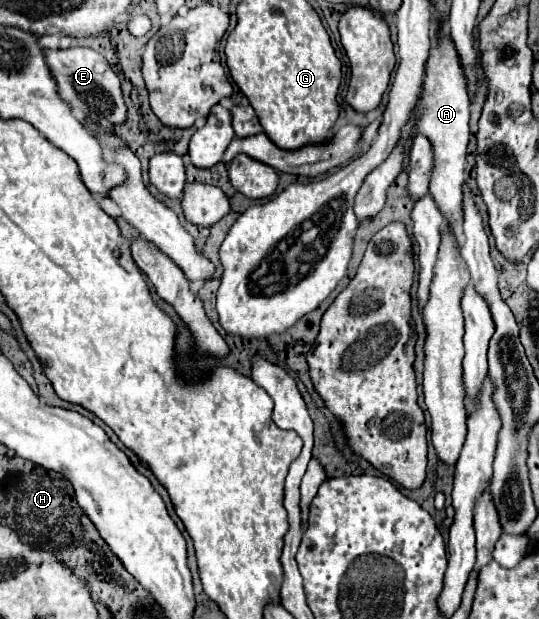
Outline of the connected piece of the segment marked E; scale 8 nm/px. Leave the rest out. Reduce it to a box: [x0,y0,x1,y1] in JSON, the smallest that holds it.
[44,47,126,125]

